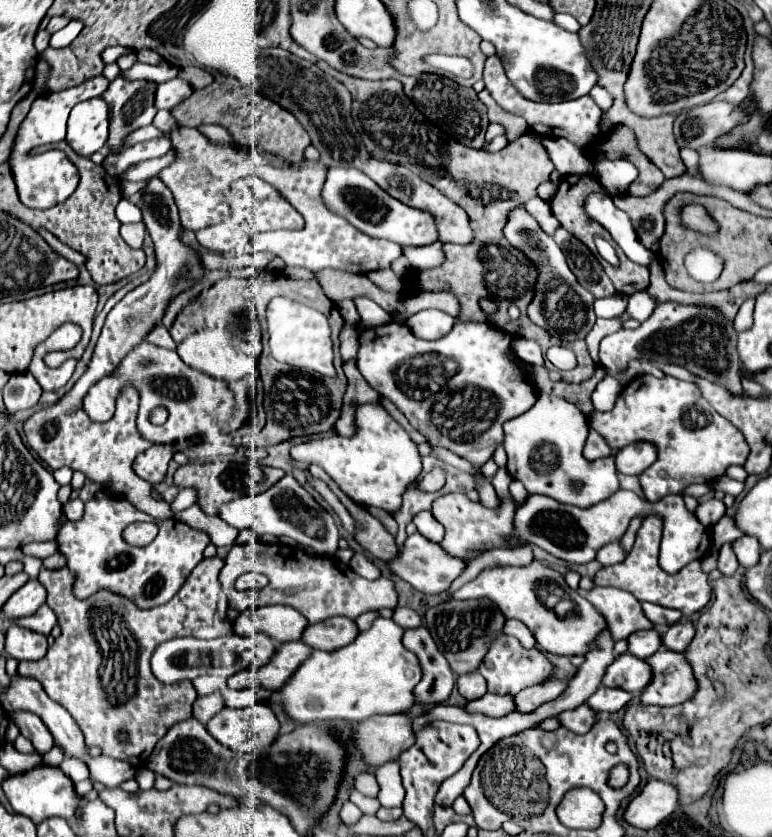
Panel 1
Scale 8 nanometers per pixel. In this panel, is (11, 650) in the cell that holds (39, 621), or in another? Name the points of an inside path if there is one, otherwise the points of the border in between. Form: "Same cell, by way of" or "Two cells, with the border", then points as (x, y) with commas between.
Two cells, with the border (13, 622), (14, 624), (21, 626), (22, 628), (27, 628), (31, 631), (42, 633), (47, 637)

